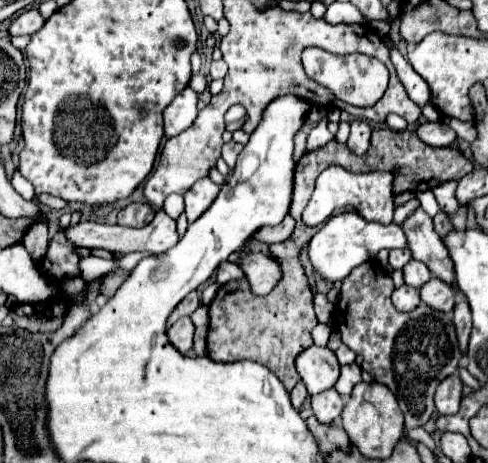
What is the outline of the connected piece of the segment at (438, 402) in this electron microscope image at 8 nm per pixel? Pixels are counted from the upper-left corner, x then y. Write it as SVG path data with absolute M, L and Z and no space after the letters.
M453 374L445 378L443 384L439 384L435 392L435 408L441 416L453 416L455 412L459 412L459 404L463 398L461 390L463 390L463 382L459 380L459 374Z

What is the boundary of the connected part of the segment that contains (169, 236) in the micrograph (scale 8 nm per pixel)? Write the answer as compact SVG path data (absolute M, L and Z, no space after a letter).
M159 210L153 218L143 228L127 228L119 224L99 224L99 222L79 222L77 226L65 228L67 238L75 246L85 246L85 248L103 248L115 254L127 254L127 252L147 252L147 254L163 254L165 250L173 248L179 242L179 234L175 228L175 220L169 218L163 210Z

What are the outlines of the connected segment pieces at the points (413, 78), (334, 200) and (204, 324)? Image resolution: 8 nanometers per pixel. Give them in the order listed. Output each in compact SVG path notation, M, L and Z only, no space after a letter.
M383 36L383 42L389 46L389 52L391 52L391 62L399 74L399 80L403 82L409 98L417 104L417 106L423 106L429 96L431 96L431 90L427 88L427 82L411 68L411 64L403 58L403 54L397 50L397 46L391 42L389 36Z
M329 166L321 172L317 178L315 192L309 200L309 204L303 210L303 222L307 226L319 226L329 220L335 208L353 206L363 218L379 224L391 224L393 222L393 174L391 172L367 172L367 174L351 174L345 168Z
M199 306L193 314L191 320L195 324L195 352L197 356L205 356L207 354L207 346L205 346L205 338L207 338L207 330L209 330L209 308L207 306Z

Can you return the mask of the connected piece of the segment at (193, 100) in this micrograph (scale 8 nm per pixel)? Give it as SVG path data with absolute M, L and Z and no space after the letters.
M187 86L175 100L163 110L165 120L165 136L171 138L183 130L187 130L197 118L197 94L191 86Z

